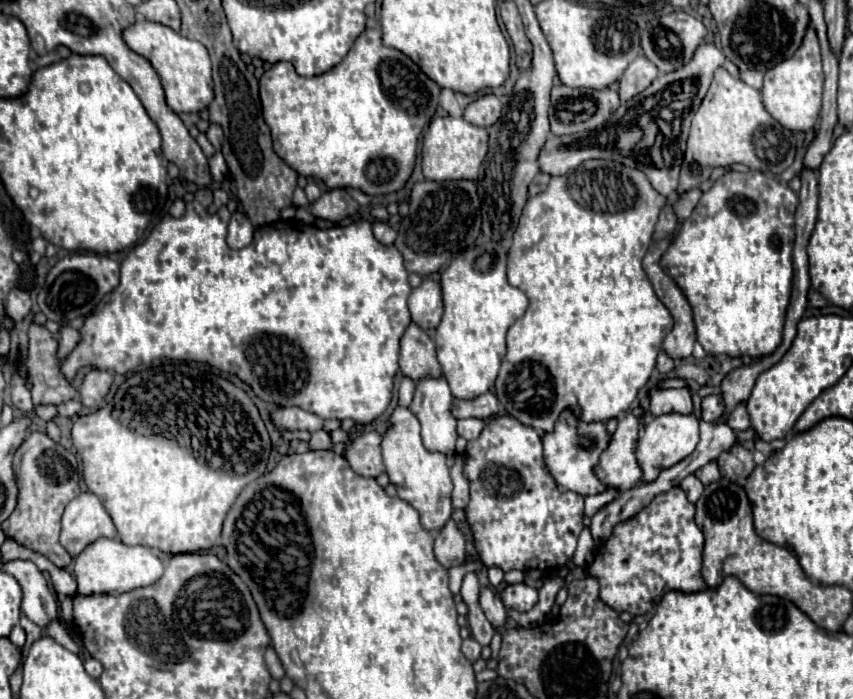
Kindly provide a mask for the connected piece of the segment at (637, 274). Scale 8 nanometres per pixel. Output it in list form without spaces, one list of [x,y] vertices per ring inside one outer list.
[[[588,160],[572,172],[552,178],[544,192],[540,192],[538,196],[528,200],[528,204],[524,206],[524,212],[520,216],[520,224],[514,232],[512,248],[508,252],[508,282],[528,296],[530,306],[528,306],[526,314],[520,320],[516,320],[514,326],[508,330],[506,360],[510,364],[500,368],[500,374],[494,384],[494,394],[496,394],[498,402],[504,406],[504,410],[512,418],[516,418],[518,422],[522,422],[530,428],[542,430],[542,432],[552,432],[558,416],[564,410],[570,410],[582,422],[606,422],[606,420],[618,418],[622,412],[626,412],[630,408],[630,404],[636,400],[638,390],[642,386],[646,386],[646,382],[650,380],[650,376],[656,368],[656,356],[662,350],[662,342],[664,342],[666,334],[672,330],[672,316],[670,316],[668,308],[664,308],[664,304],[656,298],[650,280],[642,270],[642,258],[650,246],[654,224],[658,220],[658,214],[660,214],[660,208],[664,206],[664,202],[666,202],[666,198],[650,186],[644,172],[626,168],[624,164],[610,162],[610,160]]]

